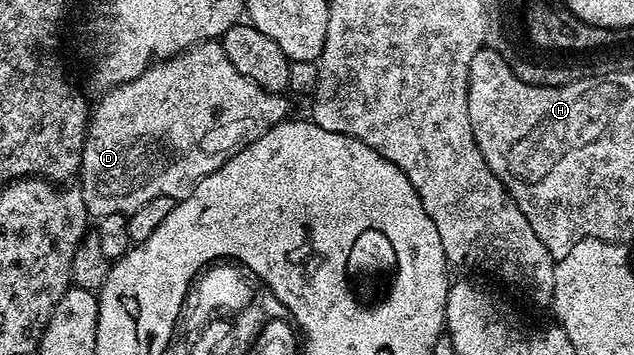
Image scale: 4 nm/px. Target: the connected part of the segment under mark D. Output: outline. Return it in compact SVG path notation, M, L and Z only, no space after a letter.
M219 40L198 42L195 46L190 46L189 49L182 50L171 58L156 60L152 62L149 69L141 72L141 76L137 76L128 82L112 85L108 90L111 91L100 100L96 108L94 105L87 128L87 142L83 145L83 169L81 171L83 182L81 182L81 189L83 199L87 205L88 215L95 220L105 216L113 216L114 214L130 216L137 208L141 208L141 204L149 204L149 200L157 200L157 196L165 196L176 200L188 198L193 192L195 183L205 176L217 172L217 168L224 166L241 148L253 144L253 140L265 136L265 132L269 132L269 128L288 121L289 118L286 97L283 94L274 94L265 88L261 88L256 82L249 80L241 72L237 72L237 68L233 68L229 56L223 50L222 41Z

